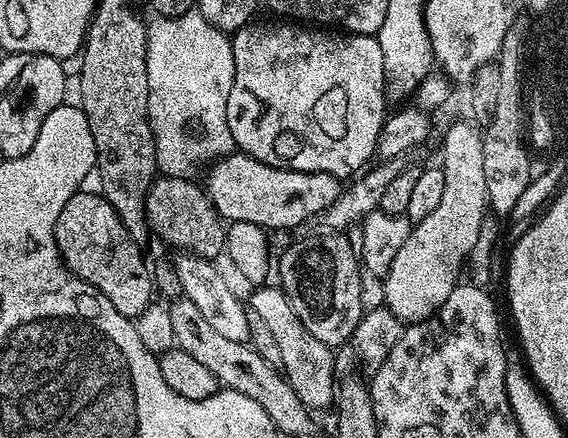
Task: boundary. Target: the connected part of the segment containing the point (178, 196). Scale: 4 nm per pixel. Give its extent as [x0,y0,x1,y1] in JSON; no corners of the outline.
[146,175,227,261]

